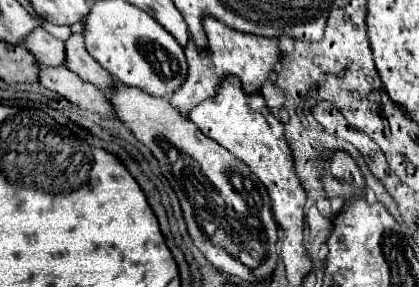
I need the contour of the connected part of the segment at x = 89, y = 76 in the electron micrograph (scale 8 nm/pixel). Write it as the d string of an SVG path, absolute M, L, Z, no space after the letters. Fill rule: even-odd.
M72 33L66 39L64 49L66 49L66 67L70 71L80 75L84 81L96 85L98 89L104 89L110 93L114 81L110 73L104 73L104 69L100 69L96 59L88 55L88 51L84 49L84 37L80 33Z

